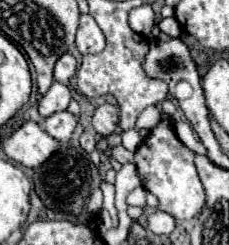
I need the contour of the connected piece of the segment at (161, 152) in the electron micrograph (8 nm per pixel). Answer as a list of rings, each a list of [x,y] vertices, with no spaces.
[[[160,121],[150,131],[150,135],[142,141],[142,145],[136,149],[136,167],[138,167],[138,177],[142,181],[142,187],[158,197],[159,211],[166,211],[176,219],[192,219],[202,211],[202,207],[204,207],[204,187],[200,183],[196,167],[194,167],[194,153],[176,137],[174,127],[168,121]]]

